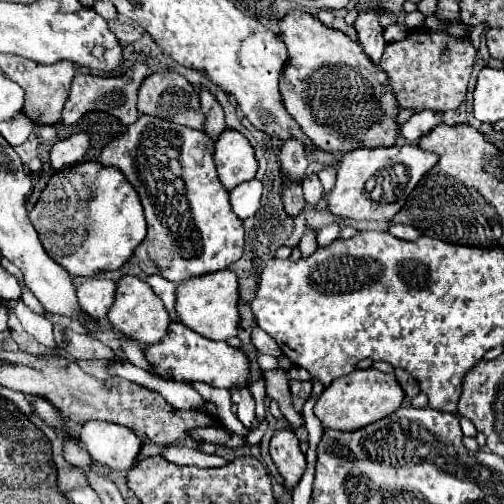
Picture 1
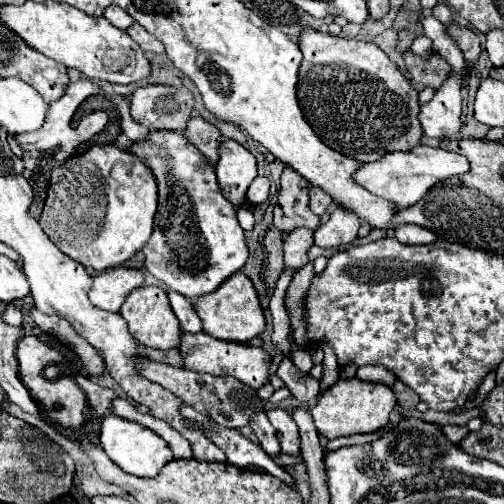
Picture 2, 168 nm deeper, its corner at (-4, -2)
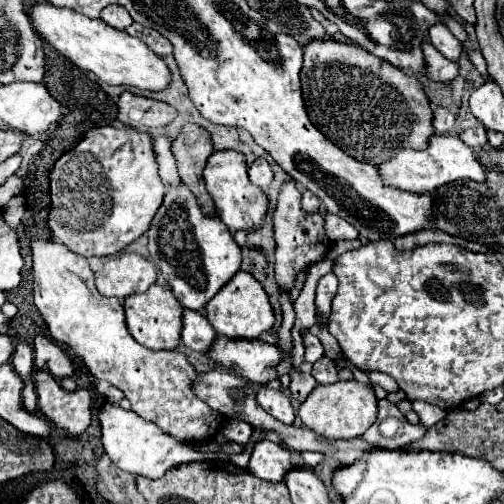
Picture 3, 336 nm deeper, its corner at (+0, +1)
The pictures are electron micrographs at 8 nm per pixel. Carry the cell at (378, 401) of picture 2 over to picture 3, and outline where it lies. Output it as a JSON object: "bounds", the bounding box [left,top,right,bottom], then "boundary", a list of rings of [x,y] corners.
{"bounds":[300,379,378,439],"boundary":[[[356,379],[352,381],[338,381],[332,385],[318,385],[308,399],[300,405],[300,419],[302,423],[312,429],[314,433],[320,433],[322,437],[330,439],[354,439],[362,437],[366,429],[376,421],[378,405],[376,395],[370,385],[364,385]]]}

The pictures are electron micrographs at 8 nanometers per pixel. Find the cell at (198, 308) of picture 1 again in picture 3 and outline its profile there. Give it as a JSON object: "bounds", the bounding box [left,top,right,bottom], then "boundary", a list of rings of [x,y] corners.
{"bounds":[206,271,276,339],"boundary":[[[238,271],[208,303],[206,317],[218,335],[236,337],[236,339],[258,339],[262,333],[270,331],[276,323],[272,305],[268,301],[262,285],[246,271]]]}

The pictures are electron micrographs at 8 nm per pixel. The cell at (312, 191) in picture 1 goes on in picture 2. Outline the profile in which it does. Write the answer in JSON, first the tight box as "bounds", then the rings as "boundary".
{"bounds":[310,186,334,216],"boundary":[[[310,186],[310,210],[314,214],[322,216],[322,214],[330,212],[332,206],[334,206],[334,200],[328,194],[324,194],[324,190],[320,190],[318,186],[316,188]]]}

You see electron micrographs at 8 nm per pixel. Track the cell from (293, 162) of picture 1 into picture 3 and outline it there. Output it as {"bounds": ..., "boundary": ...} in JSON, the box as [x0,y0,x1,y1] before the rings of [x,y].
{"bounds":[274,181,332,293],"boundary":[[[288,181],[282,185],[280,197],[278,197],[278,205],[276,205],[276,213],[274,213],[274,235],[276,235],[276,263],[274,263],[274,277],[278,281],[278,285],[290,293],[294,283],[296,283],[296,275],[302,271],[308,271],[310,265],[322,261],[328,253],[328,249],[332,247],[332,243],[328,243],[330,239],[324,235],[324,215],[321,213],[308,214],[302,211],[300,205],[300,191],[296,189],[294,181]]]}

